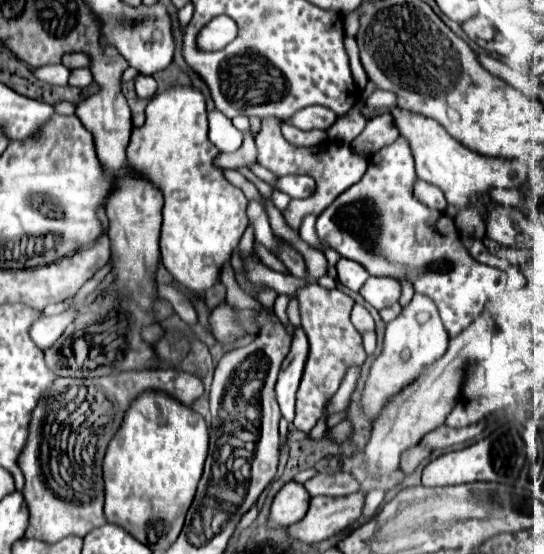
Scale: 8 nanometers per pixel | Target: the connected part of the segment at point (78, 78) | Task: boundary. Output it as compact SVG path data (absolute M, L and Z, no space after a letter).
M84 68L84 70L72 70L72 72L70 72L70 80L68 80L70 86L80 86L80 88L84 88L84 86L88 86L90 82L92 82L92 74L90 74L88 68Z

